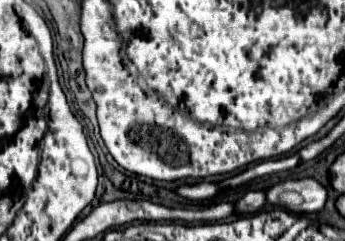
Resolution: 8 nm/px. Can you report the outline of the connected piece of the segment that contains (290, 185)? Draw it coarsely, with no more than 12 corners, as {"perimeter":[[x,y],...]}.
{"perimeter":[[314,178],[286,180],[266,190],[268,202],[284,206],[284,192],[298,192],[296,214],[318,212],[328,190]]}

